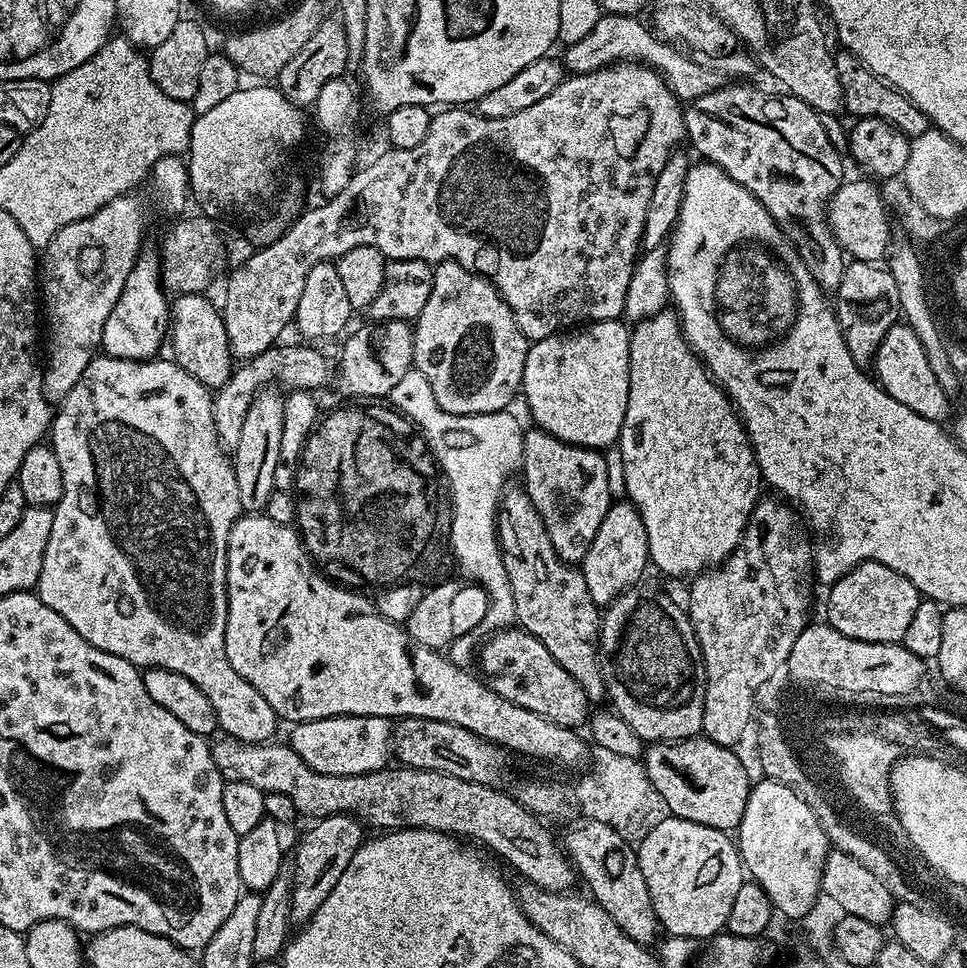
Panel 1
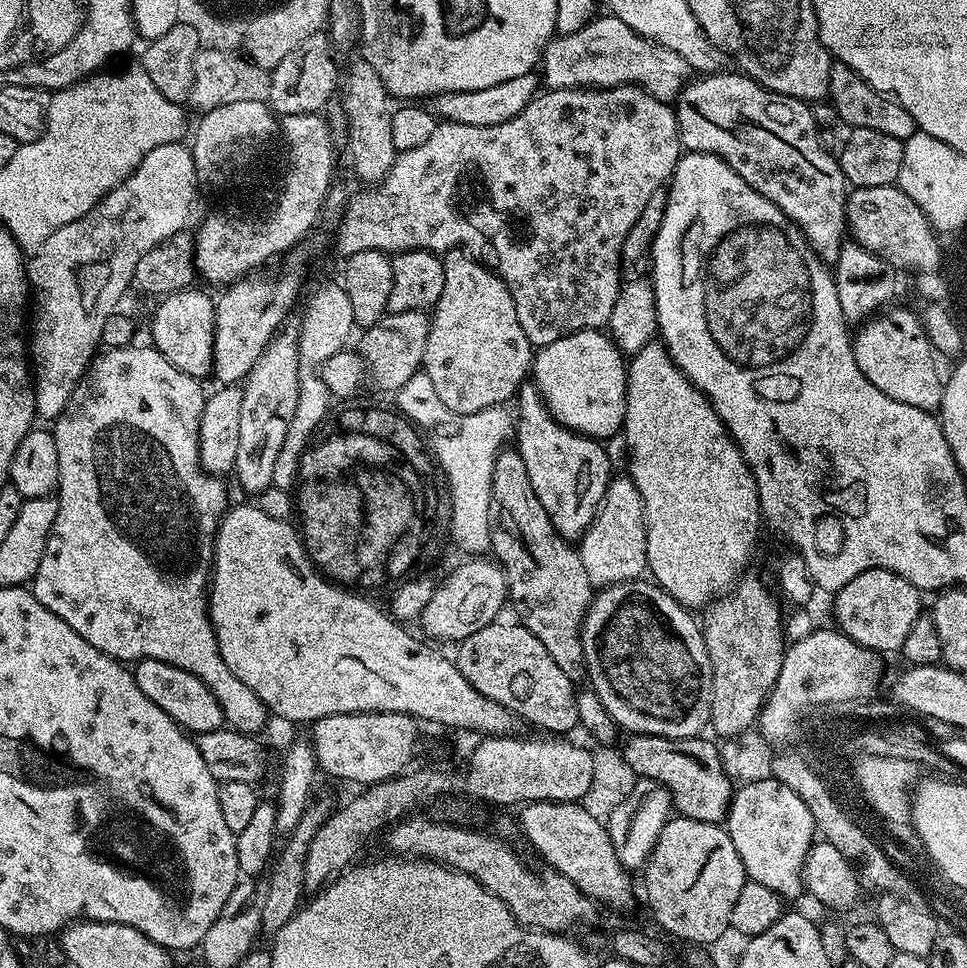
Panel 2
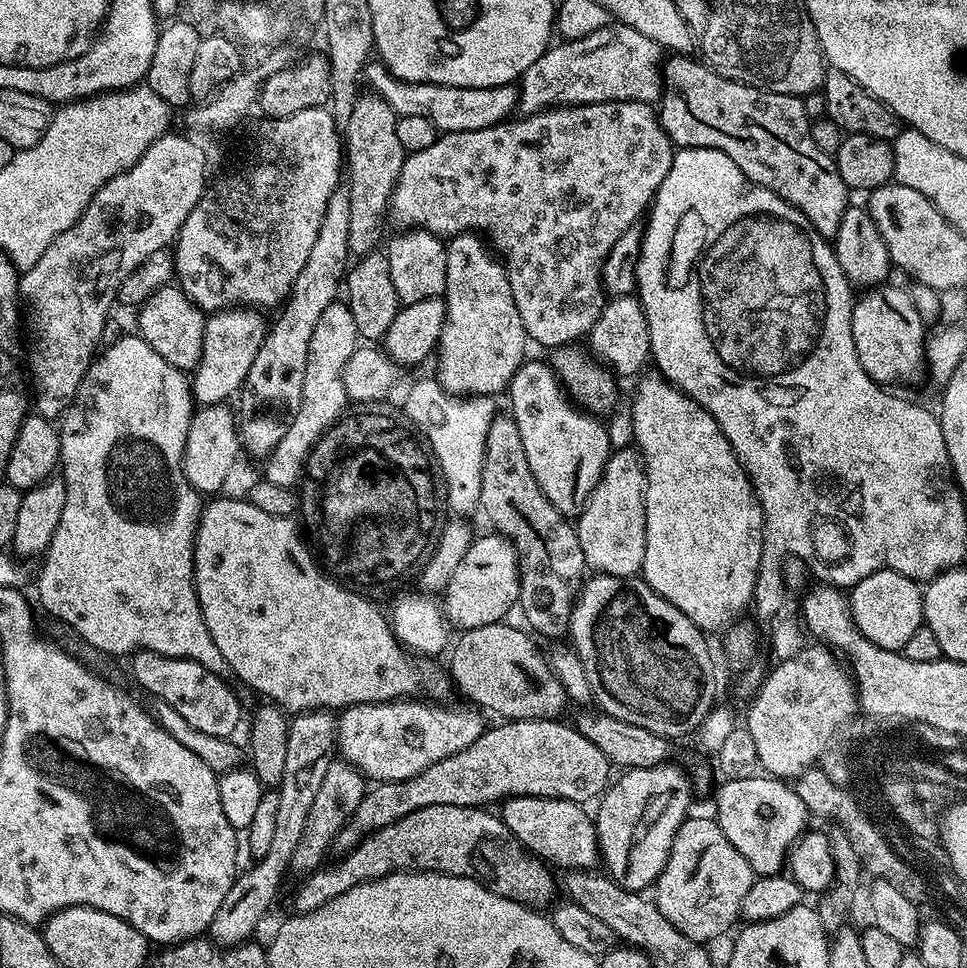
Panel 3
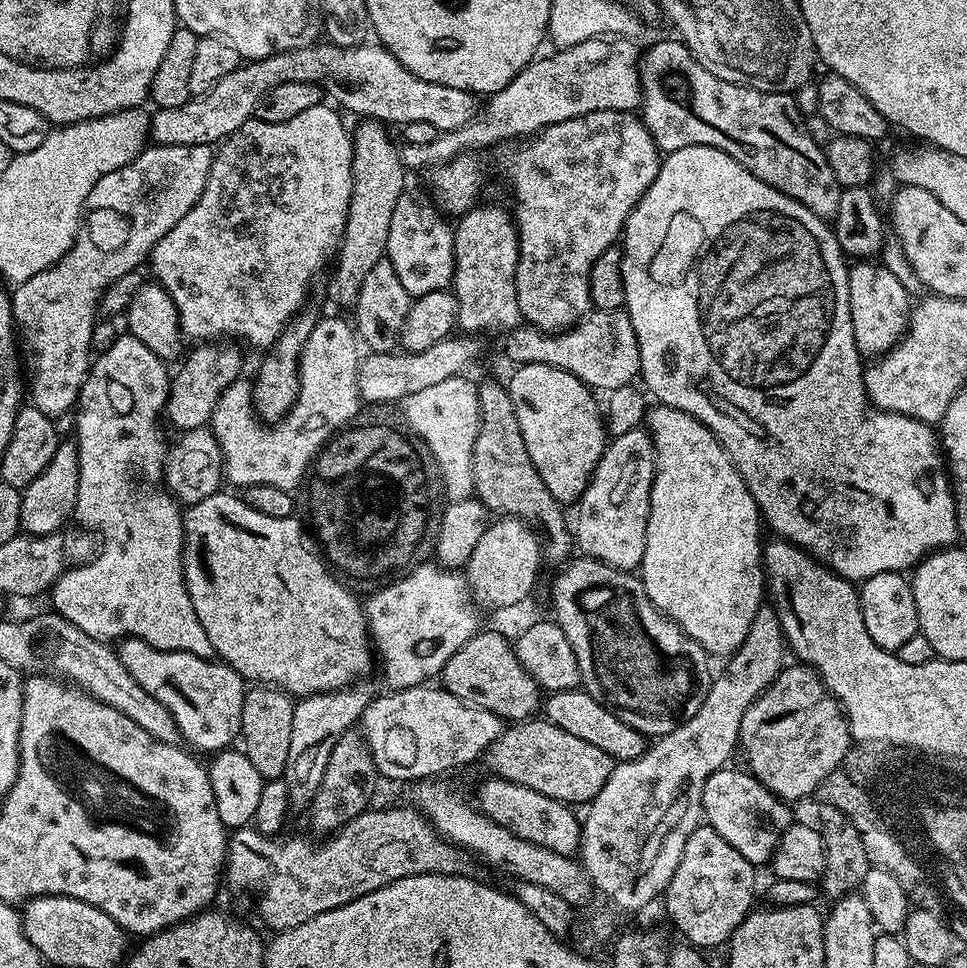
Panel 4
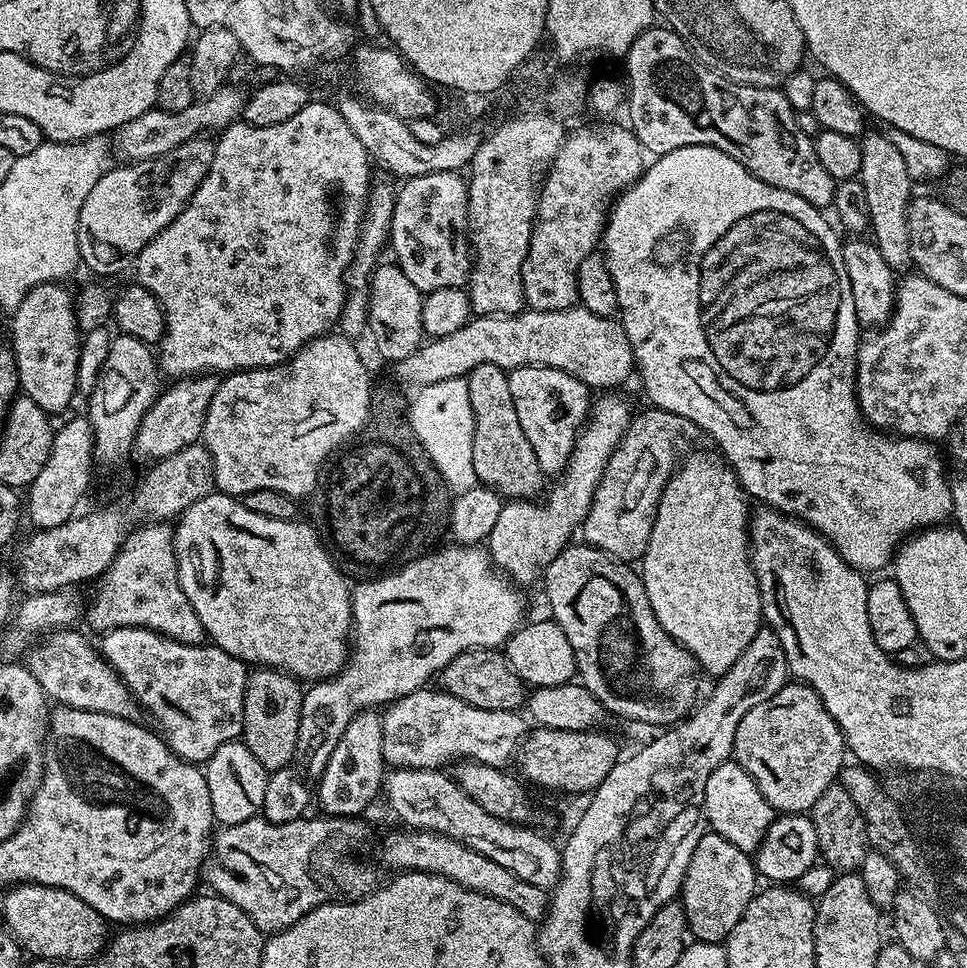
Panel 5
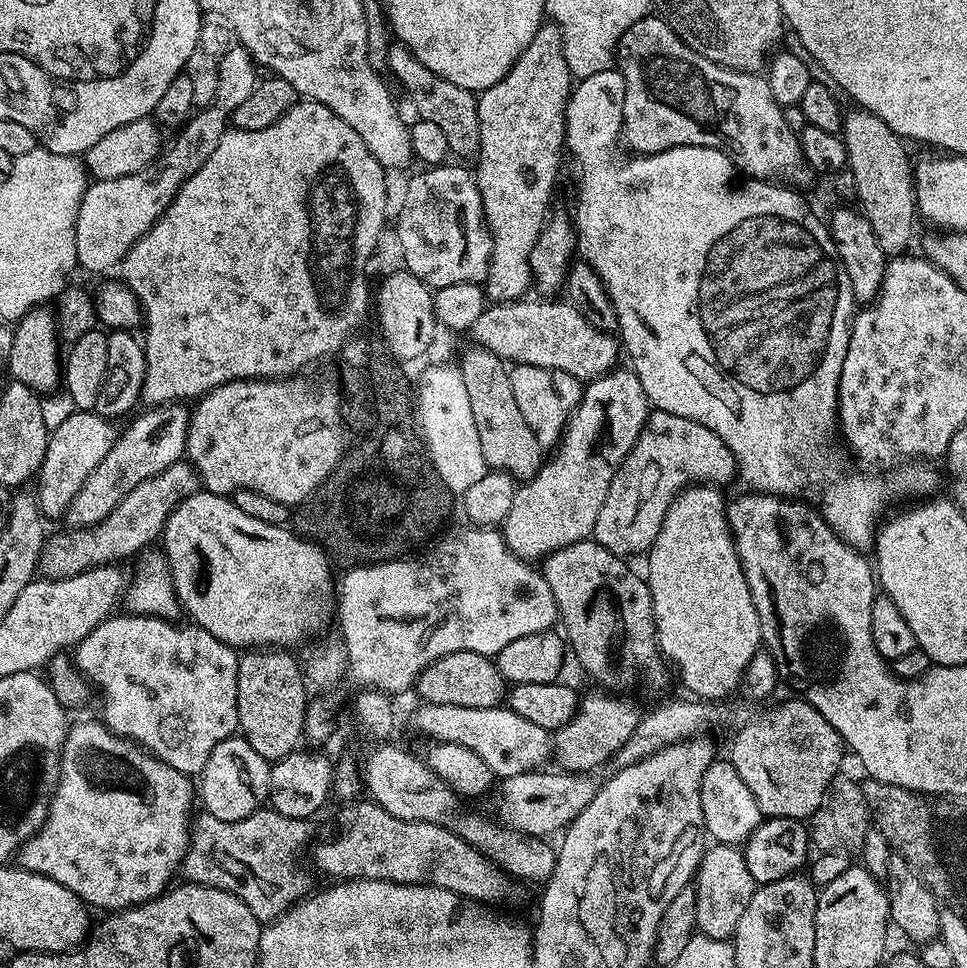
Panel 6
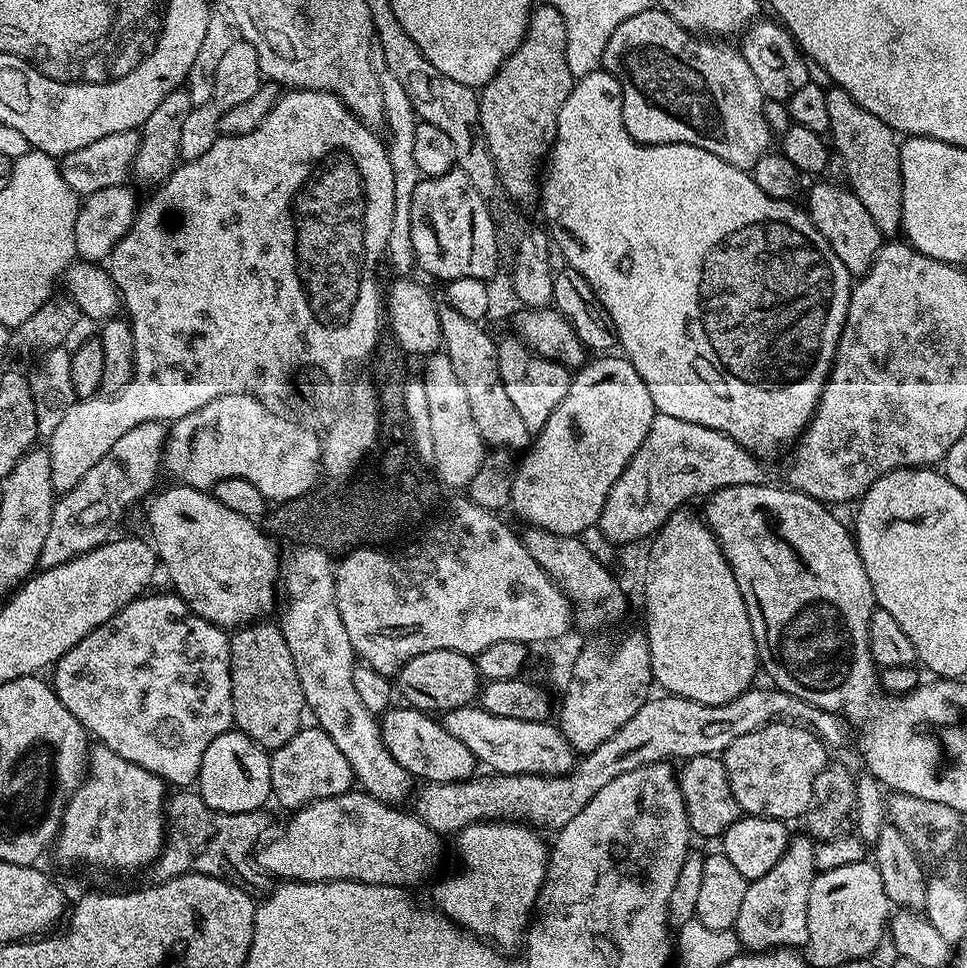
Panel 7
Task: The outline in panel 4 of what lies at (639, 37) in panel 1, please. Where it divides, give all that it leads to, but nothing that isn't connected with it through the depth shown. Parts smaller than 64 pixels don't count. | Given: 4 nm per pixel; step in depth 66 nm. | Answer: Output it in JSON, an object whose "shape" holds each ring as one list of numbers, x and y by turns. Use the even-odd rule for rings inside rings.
{"shape":[[627,35,622,36,595,36,590,38,586,42,578,42,578,46,570,46,569,48,561,48,559,50,553,51,551,53,553,56,541,55,539,58,532,61,532,63,527,64,522,71,520,71,515,78,512,79,508,85,502,90,491,93,487,97,486,103,481,107,480,111,476,113,473,120,468,122,466,126,462,126,458,130,450,130,449,132,441,132,434,138,434,142,426,142,425,144,409,144,405,143,403,147,399,149,400,156,403,160,405,169,412,170,412,168,424,168,423,170,431,169,433,166,457,155,463,153,465,150,480,150,483,144,496,144,499,140,510,140,514,136,520,136,516,138,527,138,537,132,542,128,548,128,551,124,557,124,558,122,566,122,570,118,578,118,582,114,590,114,591,112,597,112,598,110,618,110,619,112,630,112,635,113,637,109,641,107,642,97,640,95,640,58,642,55,641,49,638,47,636,49,636,44]]}

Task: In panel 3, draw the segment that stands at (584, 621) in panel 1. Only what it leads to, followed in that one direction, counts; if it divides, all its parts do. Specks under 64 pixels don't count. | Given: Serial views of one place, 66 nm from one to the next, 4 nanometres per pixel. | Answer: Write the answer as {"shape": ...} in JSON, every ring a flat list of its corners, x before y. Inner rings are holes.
{"shape":[[497,414,492,418,482,462,478,508,496,527,493,529,508,537,516,547,516,555,520,558,518,612,524,615,523,623,537,637,560,636,563,632,565,635,570,628,576,593,586,576,582,542,578,542,573,521,554,510,550,498,542,494,530,471,530,462,526,462,526,449,511,415]]}

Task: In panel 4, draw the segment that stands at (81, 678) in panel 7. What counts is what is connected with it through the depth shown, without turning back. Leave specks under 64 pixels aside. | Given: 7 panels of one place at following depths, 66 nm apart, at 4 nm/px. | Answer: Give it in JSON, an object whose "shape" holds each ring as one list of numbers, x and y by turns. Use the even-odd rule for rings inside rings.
{"shape":[[131,638,119,641,118,653,134,681,148,694,152,694,173,716,185,745,193,744,188,746,197,753,215,754,237,743,246,691,246,681,238,674,238,670,219,658,207,660,189,652,158,650,145,640]]}

